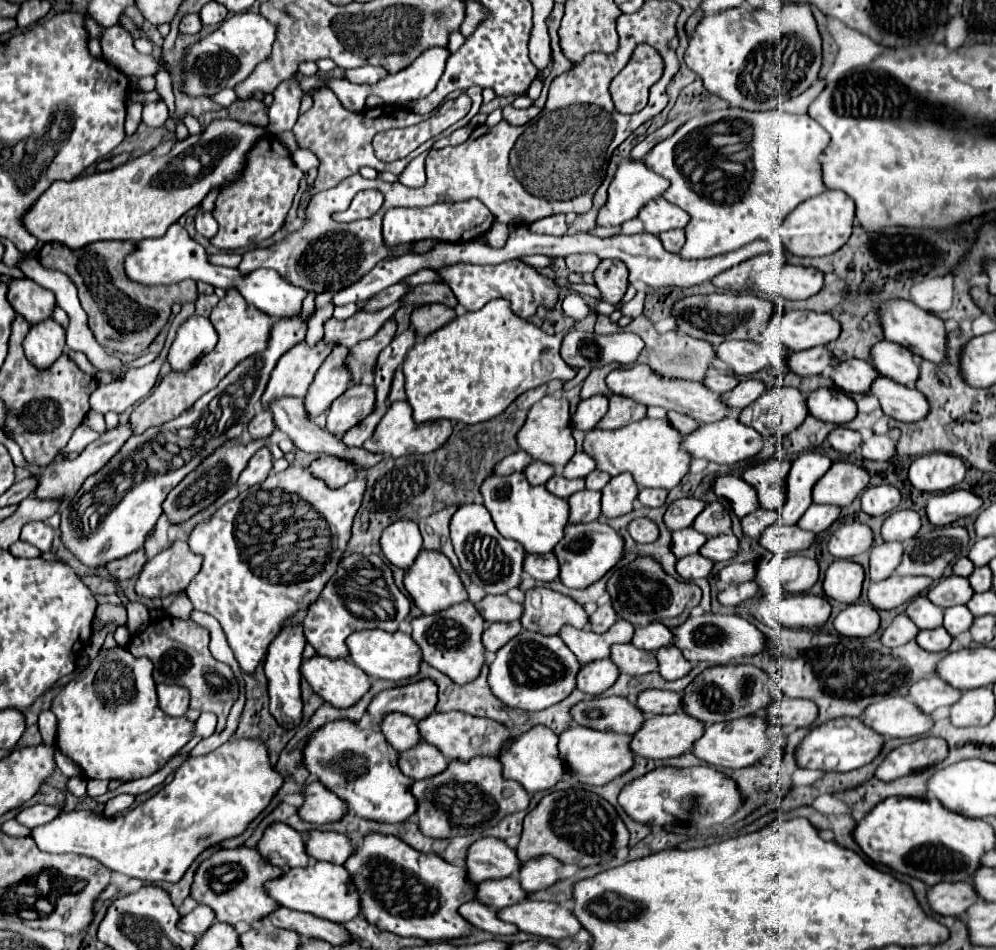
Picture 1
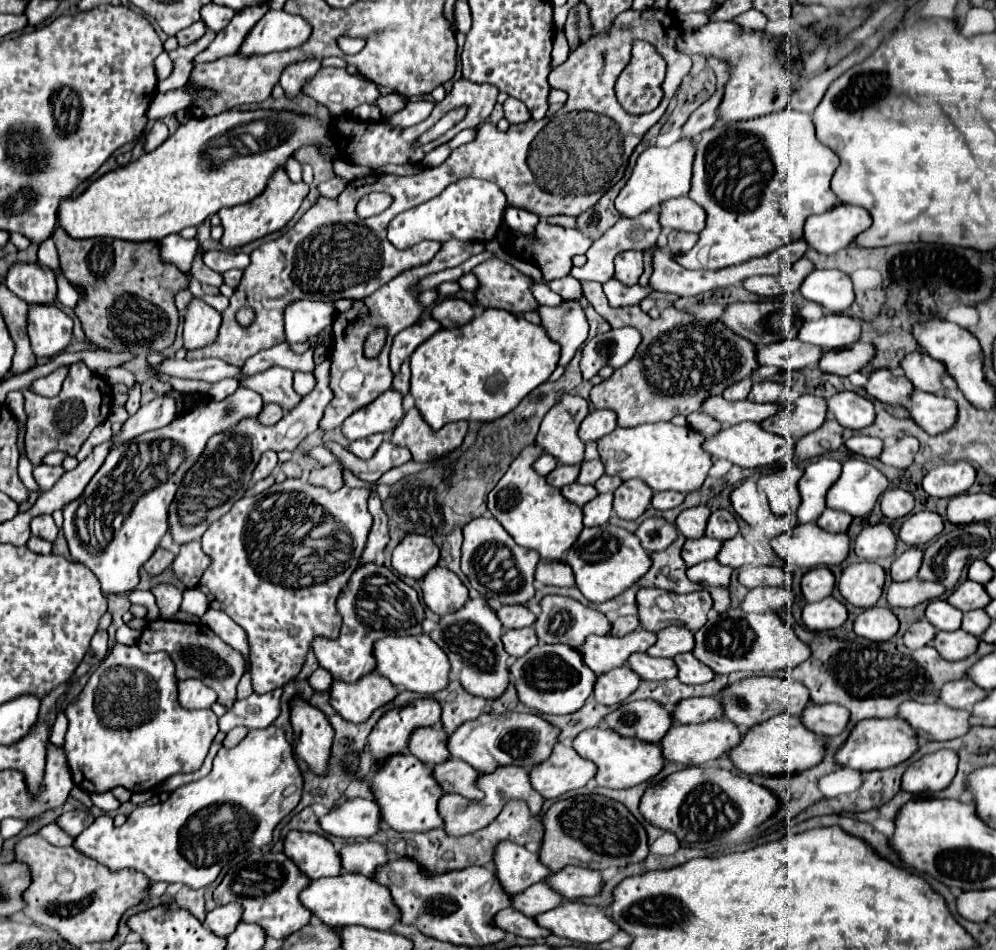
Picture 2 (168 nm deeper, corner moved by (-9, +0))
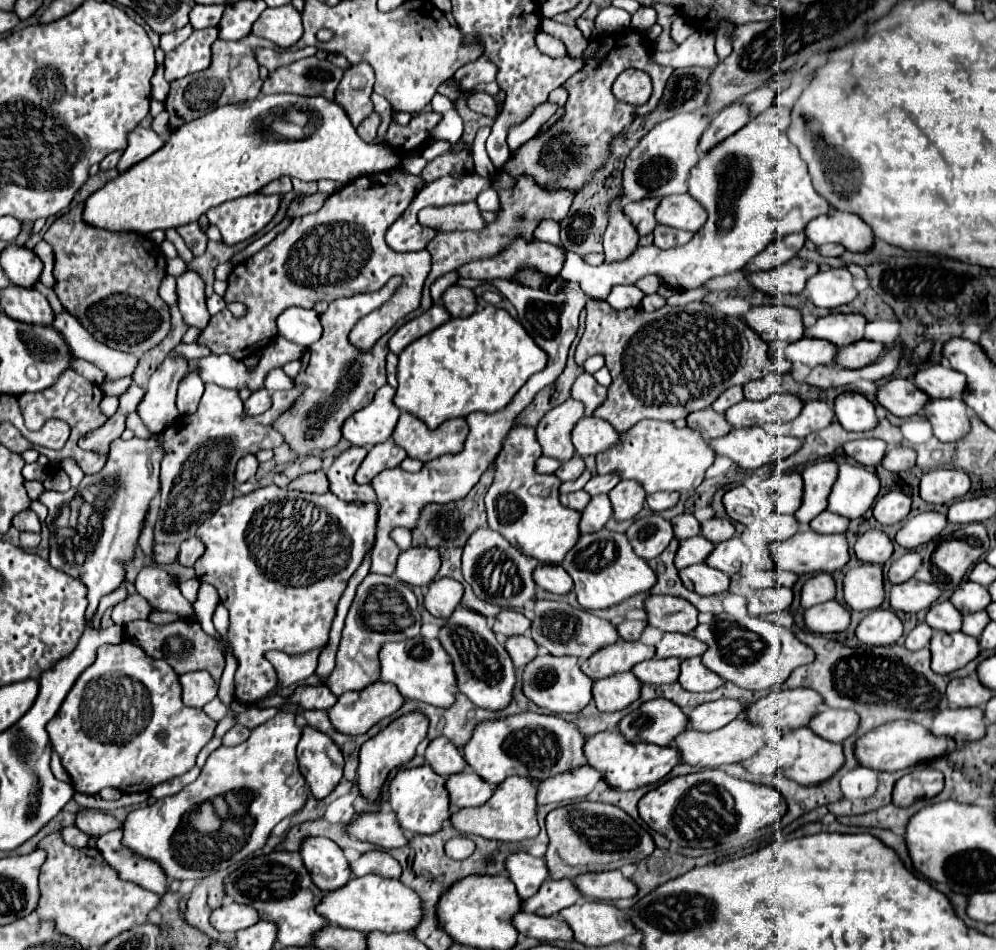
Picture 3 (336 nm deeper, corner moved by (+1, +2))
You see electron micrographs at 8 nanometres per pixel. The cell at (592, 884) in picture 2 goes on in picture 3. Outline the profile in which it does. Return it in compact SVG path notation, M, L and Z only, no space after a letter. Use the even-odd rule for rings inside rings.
M619 870L581 874L575 878L575 884L585 898L597 898L597 900L633 898L637 894L635 882L625 878Z

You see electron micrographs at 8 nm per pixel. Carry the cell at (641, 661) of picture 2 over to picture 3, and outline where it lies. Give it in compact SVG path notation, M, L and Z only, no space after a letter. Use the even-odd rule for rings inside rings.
M665 658L665 660L645 660L639 666L633 666L633 674L643 682L643 684L671 684L677 682L679 678L679 658Z

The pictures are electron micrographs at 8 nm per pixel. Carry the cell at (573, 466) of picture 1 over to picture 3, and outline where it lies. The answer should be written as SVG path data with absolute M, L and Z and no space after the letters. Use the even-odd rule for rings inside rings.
M583 474L583 476L581 476L581 478L577 478L575 482L563 482L563 484L561 484L561 492L563 492L563 494L577 492L577 490L581 490L581 488L589 482L589 478L591 478L589 474Z

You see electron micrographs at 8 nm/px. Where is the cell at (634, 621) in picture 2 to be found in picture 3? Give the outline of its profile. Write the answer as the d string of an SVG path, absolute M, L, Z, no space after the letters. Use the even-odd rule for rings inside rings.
M625 620L623 624L617 626L617 632L623 640L629 640L629 642L635 642L641 638L641 632L647 628L647 622L641 622L641 620Z

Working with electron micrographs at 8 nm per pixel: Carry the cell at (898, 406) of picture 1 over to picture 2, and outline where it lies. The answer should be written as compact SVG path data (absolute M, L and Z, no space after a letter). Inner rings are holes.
M915 390L909 396L907 412L915 424L919 424L929 434L945 432L955 424L957 418L957 404L951 398L941 394L929 394Z

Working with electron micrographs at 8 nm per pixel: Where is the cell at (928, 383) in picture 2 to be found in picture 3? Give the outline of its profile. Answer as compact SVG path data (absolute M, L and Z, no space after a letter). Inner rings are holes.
M929 364L915 374L915 384L931 398L955 398L965 392L965 374L941 364Z

